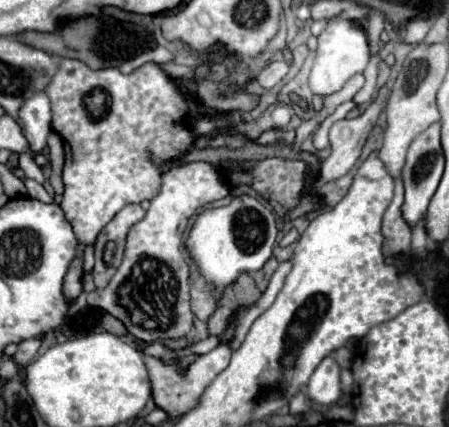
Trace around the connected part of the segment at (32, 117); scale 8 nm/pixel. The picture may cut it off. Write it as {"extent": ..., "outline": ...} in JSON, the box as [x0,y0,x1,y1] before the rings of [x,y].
{"extent":[19,94,51,166],"outline":[[[35,94],[29,102],[23,102],[19,108],[19,116],[25,126],[25,138],[29,140],[29,148],[35,154],[37,166],[49,166],[47,156],[39,156],[47,146],[47,136],[51,134],[51,108],[47,94]]]}

